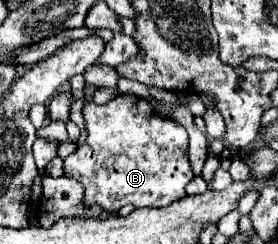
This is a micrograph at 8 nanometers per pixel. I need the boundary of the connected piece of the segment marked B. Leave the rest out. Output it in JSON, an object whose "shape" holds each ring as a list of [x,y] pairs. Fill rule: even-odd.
{"shape":[[[118,94],[102,106],[90,102],[82,114],[88,138],[64,160],[64,174],[82,182],[88,206],[98,204],[104,210],[116,210],[126,204],[164,208],[186,196],[184,188],[194,174],[188,162],[188,134],[184,126],[162,118],[148,100],[132,94]]]}

